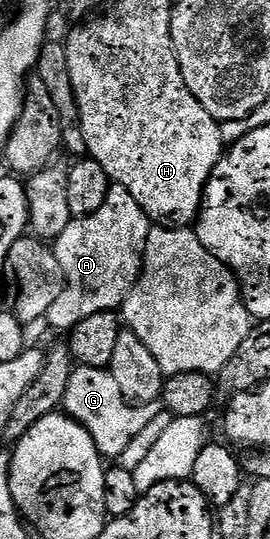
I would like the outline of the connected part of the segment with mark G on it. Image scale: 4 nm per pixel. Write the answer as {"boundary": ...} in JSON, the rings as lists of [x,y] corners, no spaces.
{"boundary":[[[75,366],[72,381],[68,381],[68,393],[64,404],[65,414],[88,429],[96,449],[107,460],[117,460],[128,449],[132,439],[164,409],[161,402],[132,404],[120,391],[120,384],[109,370],[100,367]]]}

